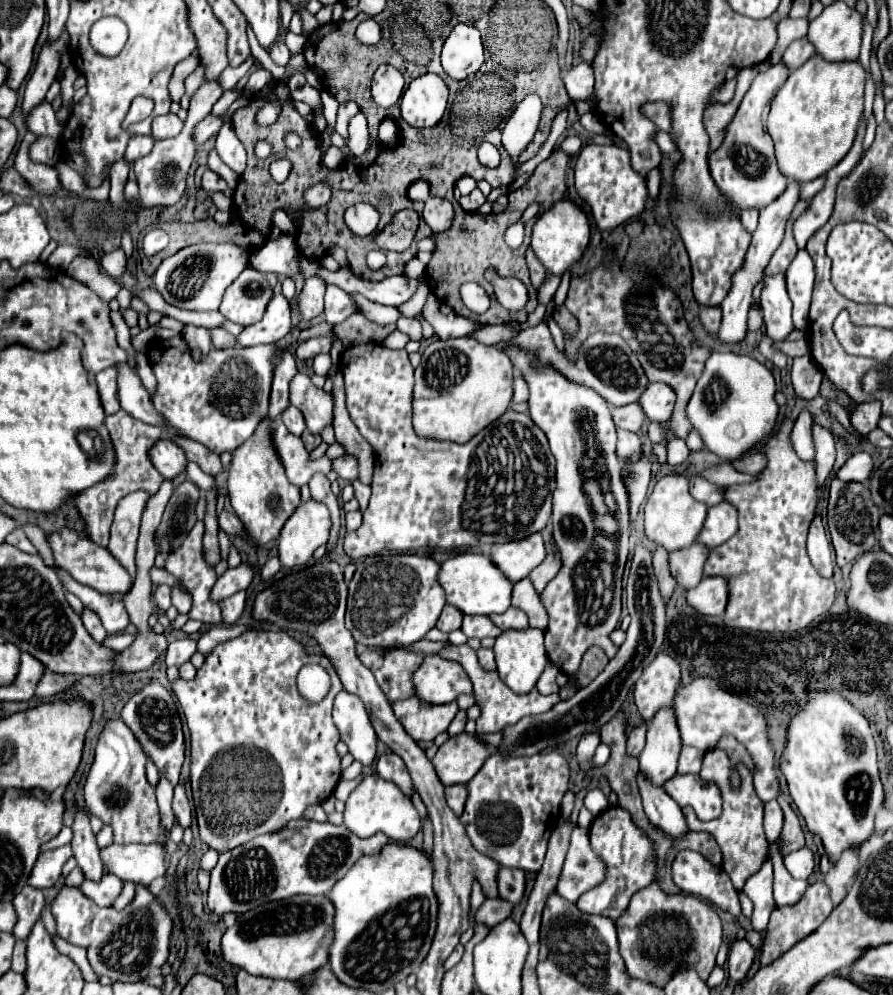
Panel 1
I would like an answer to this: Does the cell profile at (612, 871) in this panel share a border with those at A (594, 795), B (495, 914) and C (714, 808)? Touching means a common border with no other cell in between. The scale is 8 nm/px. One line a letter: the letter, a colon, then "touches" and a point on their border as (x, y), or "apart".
A: touches (601, 812)
B: apart
C: apart

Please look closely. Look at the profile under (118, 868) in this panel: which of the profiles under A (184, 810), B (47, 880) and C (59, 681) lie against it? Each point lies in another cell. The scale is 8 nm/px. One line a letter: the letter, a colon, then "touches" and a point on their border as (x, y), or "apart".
A: apart
B: apart
C: apart

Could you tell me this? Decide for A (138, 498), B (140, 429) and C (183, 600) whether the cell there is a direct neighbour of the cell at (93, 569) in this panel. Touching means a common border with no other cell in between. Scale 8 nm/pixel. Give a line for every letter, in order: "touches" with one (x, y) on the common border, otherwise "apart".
A: touches (120, 563)
B: touches (95, 543)
C: apart

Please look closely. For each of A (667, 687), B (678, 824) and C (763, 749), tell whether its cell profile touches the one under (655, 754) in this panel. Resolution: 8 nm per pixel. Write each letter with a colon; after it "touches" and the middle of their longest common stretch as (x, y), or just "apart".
A: touches (660, 711)
B: touches (649, 782)
C: touches (677, 726)

